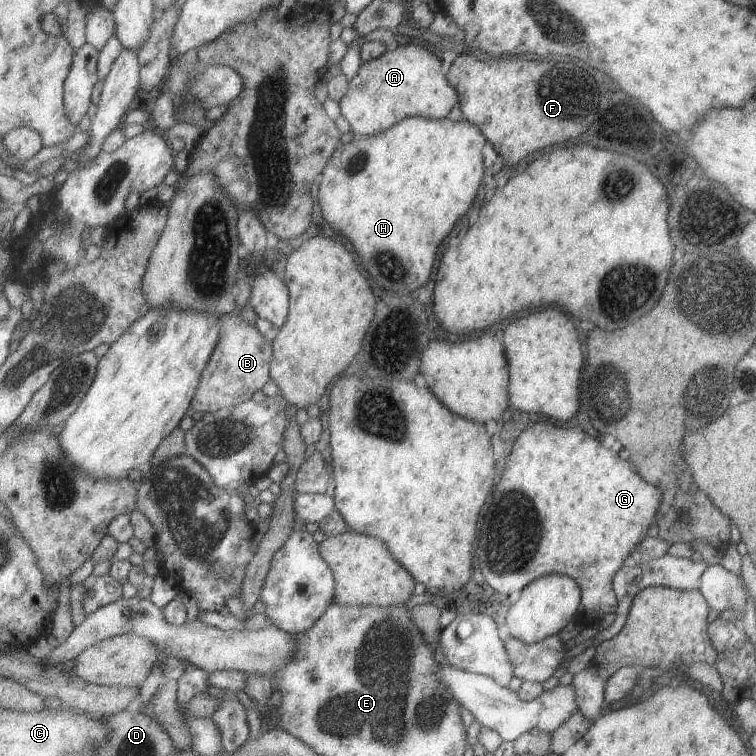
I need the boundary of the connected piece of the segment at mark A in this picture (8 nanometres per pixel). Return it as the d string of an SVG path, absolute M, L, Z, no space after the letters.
M417 44L393 46L379 58L364 62L359 73L350 80L349 92L340 101L341 114L351 124L352 131L359 135L370 136L386 132L405 118L422 116L429 120L443 120L449 112L460 104L459 92L443 72L441 59Z

